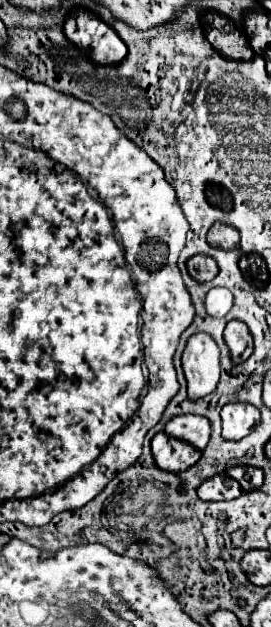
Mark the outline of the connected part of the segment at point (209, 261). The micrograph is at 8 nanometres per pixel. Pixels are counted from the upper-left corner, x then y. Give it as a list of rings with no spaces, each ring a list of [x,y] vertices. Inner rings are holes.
[[[197,254],[187,260],[187,270],[193,280],[197,282],[209,282],[217,276],[217,262],[211,256]]]

